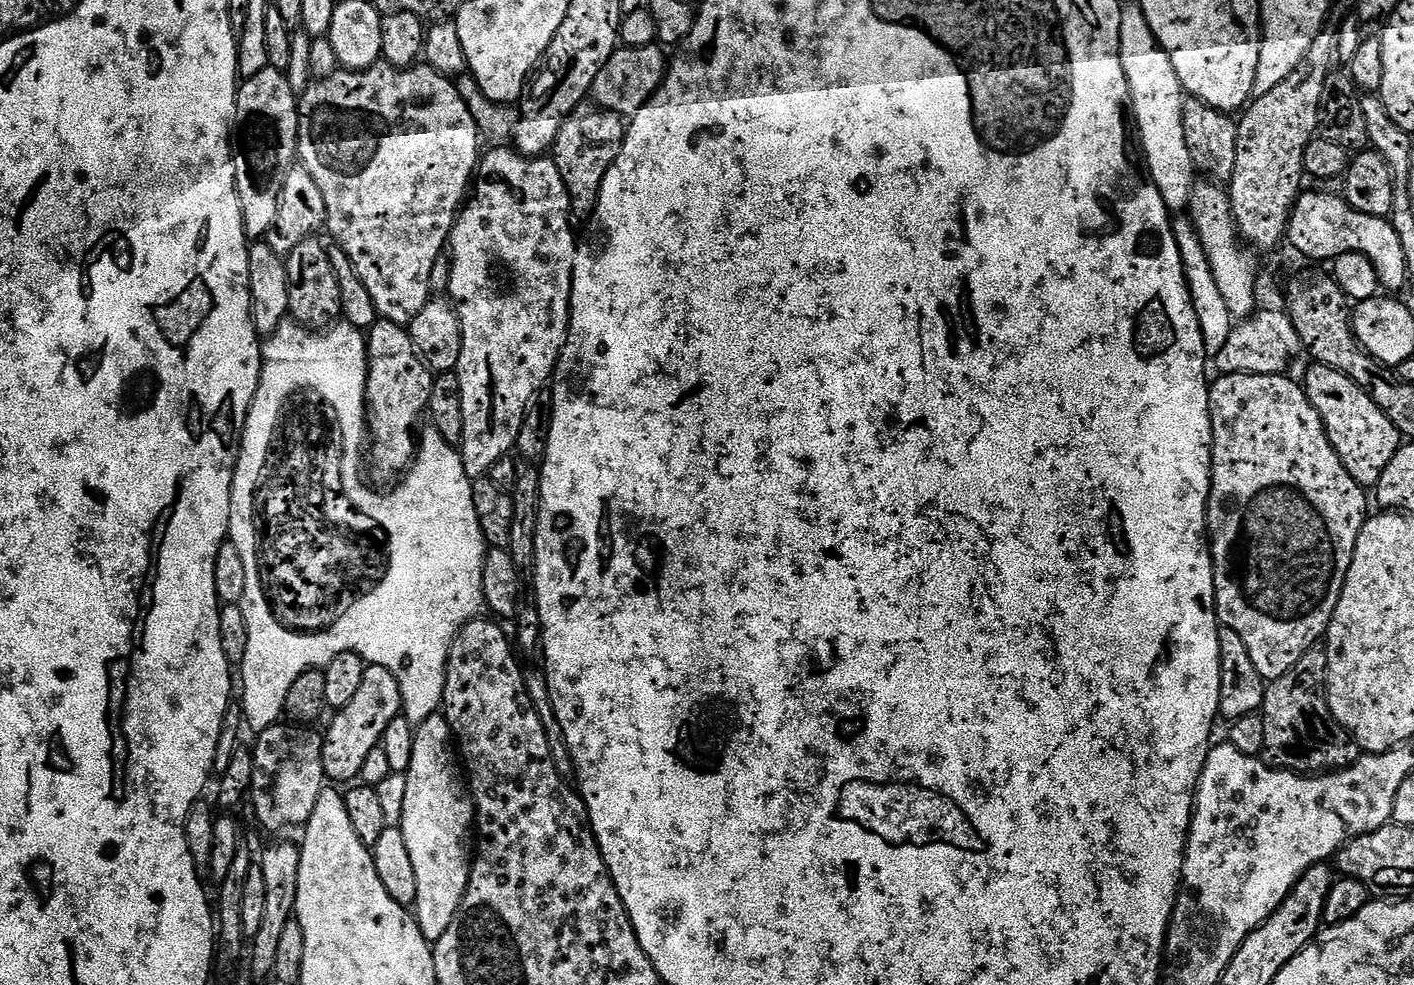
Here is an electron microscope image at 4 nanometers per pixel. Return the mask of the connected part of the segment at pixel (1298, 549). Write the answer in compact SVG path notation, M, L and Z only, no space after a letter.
M1230 372L1227 374L1220 374L1211 381L1210 391L1208 394L1208 401L1212 407L1212 495L1208 497L1208 526L1207 531L1210 533L1210 547L1212 549L1213 565L1220 560L1228 562L1228 582L1234 586L1234 590L1238 590L1240 598L1244 600L1244 604L1256 612L1256 626L1254 628L1266 628L1266 624L1284 624L1290 626L1292 622L1300 622L1306 620L1308 616L1312 616L1314 612L1318 612L1324 604L1324 600L1330 598L1332 592L1340 592L1344 585L1346 574L1350 570L1350 562L1354 558L1354 546L1358 542L1358 534L1362 530L1366 517L1369 515L1368 500L1364 497L1365 489L1362 485L1353 478L1351 474L1344 469L1344 464L1340 460L1340 456L1332 448L1332 443L1328 441L1328 431L1325 430L1324 424L1320 421L1320 415L1316 412L1316 407L1308 401L1308 395L1304 393L1303 387L1299 383L1296 384L1292 380L1287 380L1287 375L1277 374L1275 376L1263 376L1262 374L1250 374L1249 372Z

